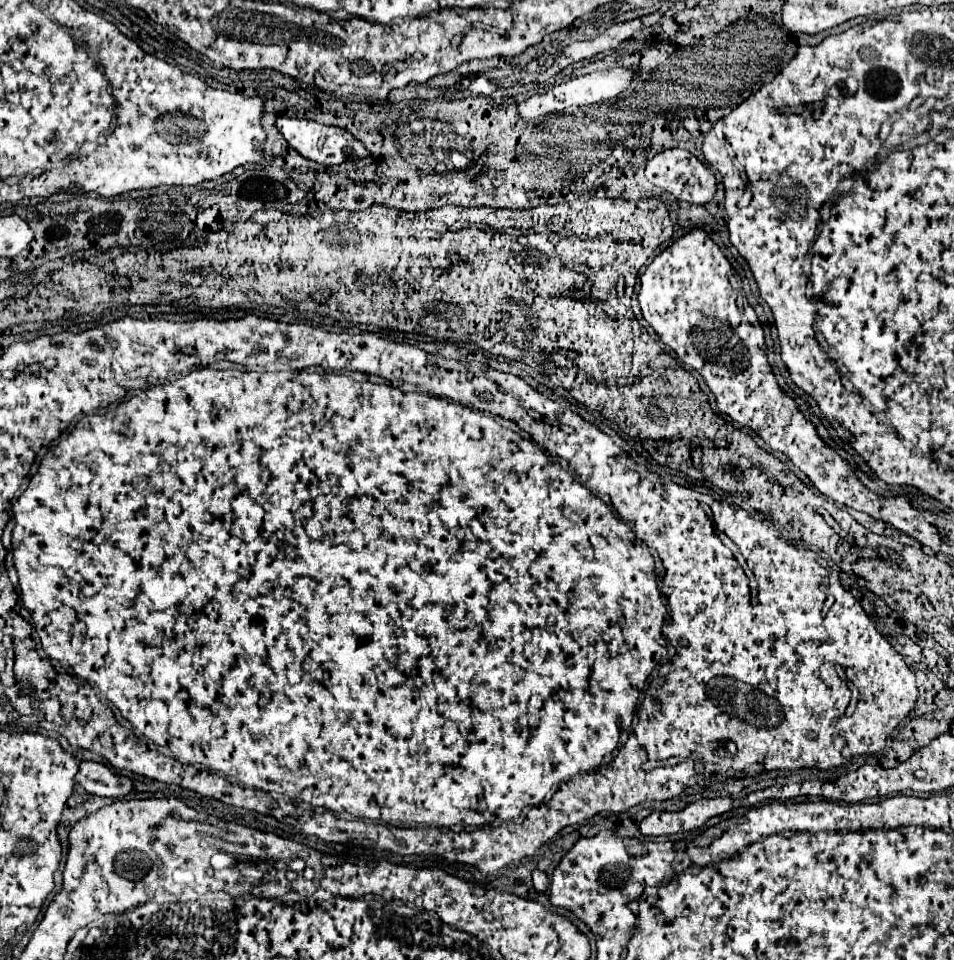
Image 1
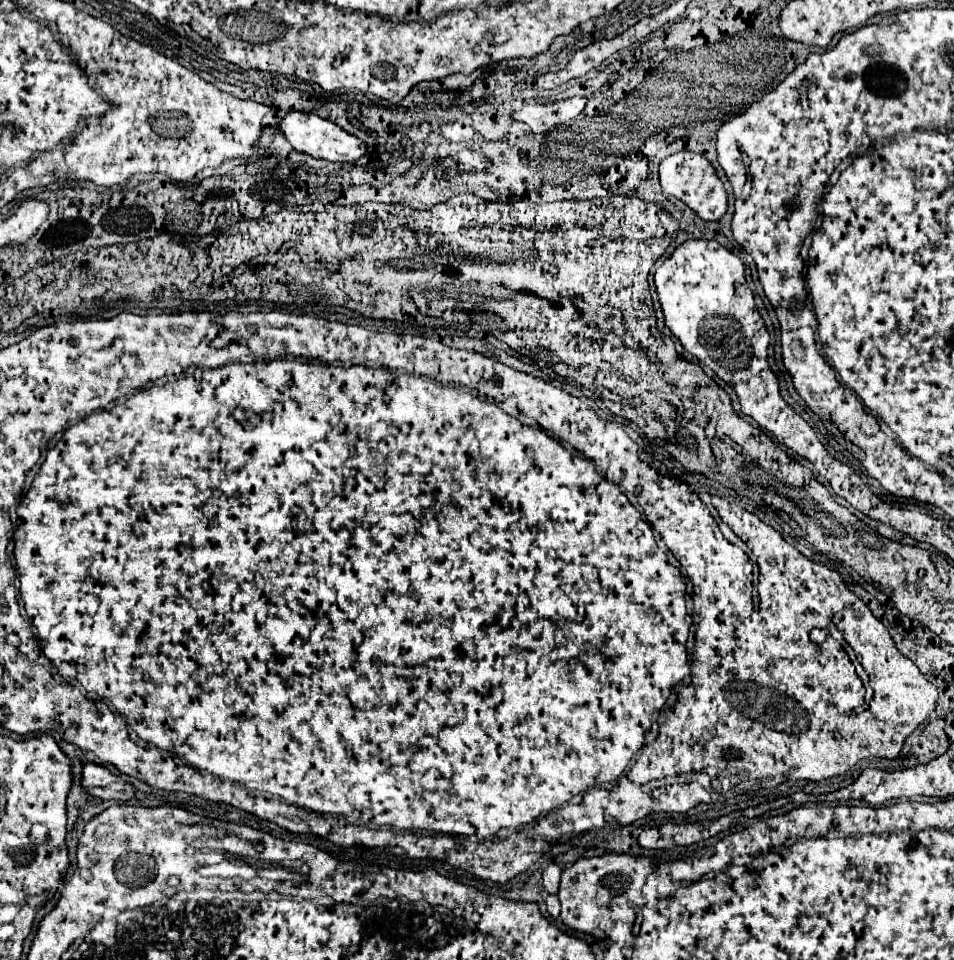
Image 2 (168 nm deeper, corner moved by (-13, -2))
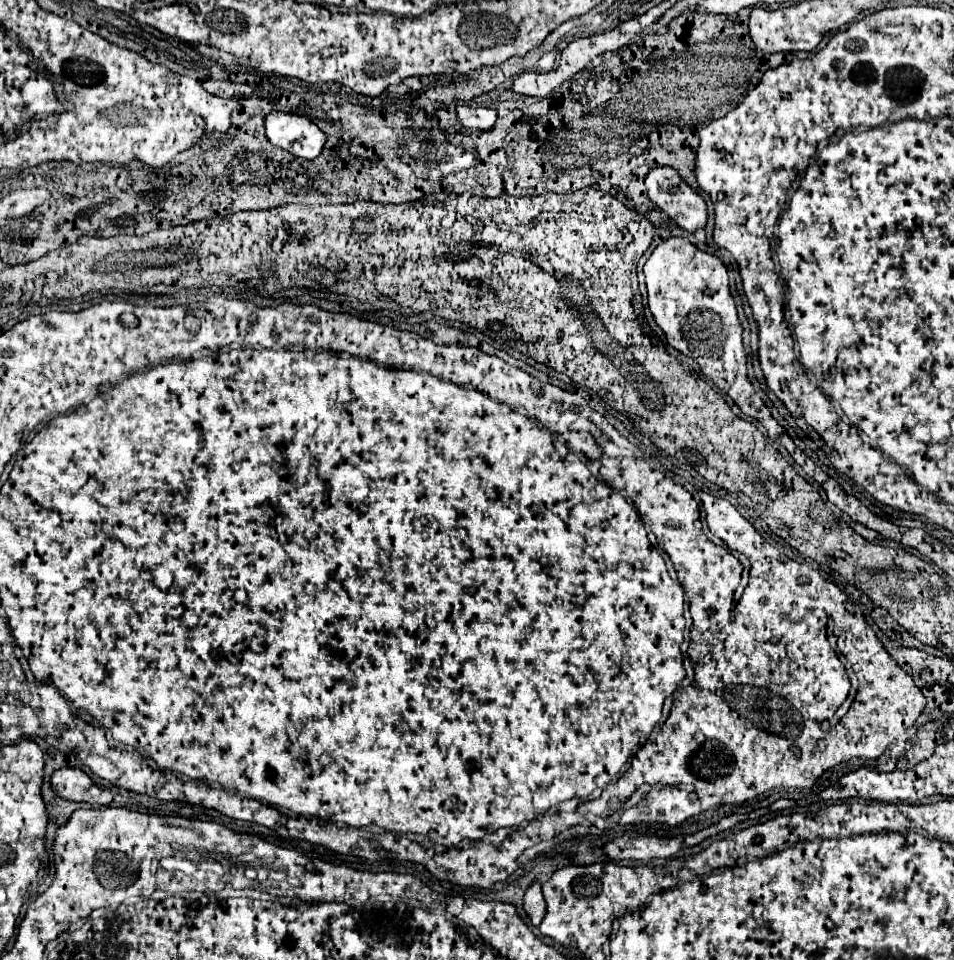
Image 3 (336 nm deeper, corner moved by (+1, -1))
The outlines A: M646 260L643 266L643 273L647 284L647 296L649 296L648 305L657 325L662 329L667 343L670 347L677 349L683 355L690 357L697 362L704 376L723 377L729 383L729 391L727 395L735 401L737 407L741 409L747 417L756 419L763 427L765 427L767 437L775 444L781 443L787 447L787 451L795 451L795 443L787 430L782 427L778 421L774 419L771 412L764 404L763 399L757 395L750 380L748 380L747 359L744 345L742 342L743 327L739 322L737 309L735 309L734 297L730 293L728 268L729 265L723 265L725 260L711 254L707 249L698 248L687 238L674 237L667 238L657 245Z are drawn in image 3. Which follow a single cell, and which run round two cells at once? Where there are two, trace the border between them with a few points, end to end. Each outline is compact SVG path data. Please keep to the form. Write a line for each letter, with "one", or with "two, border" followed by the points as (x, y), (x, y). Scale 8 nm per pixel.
A: one

